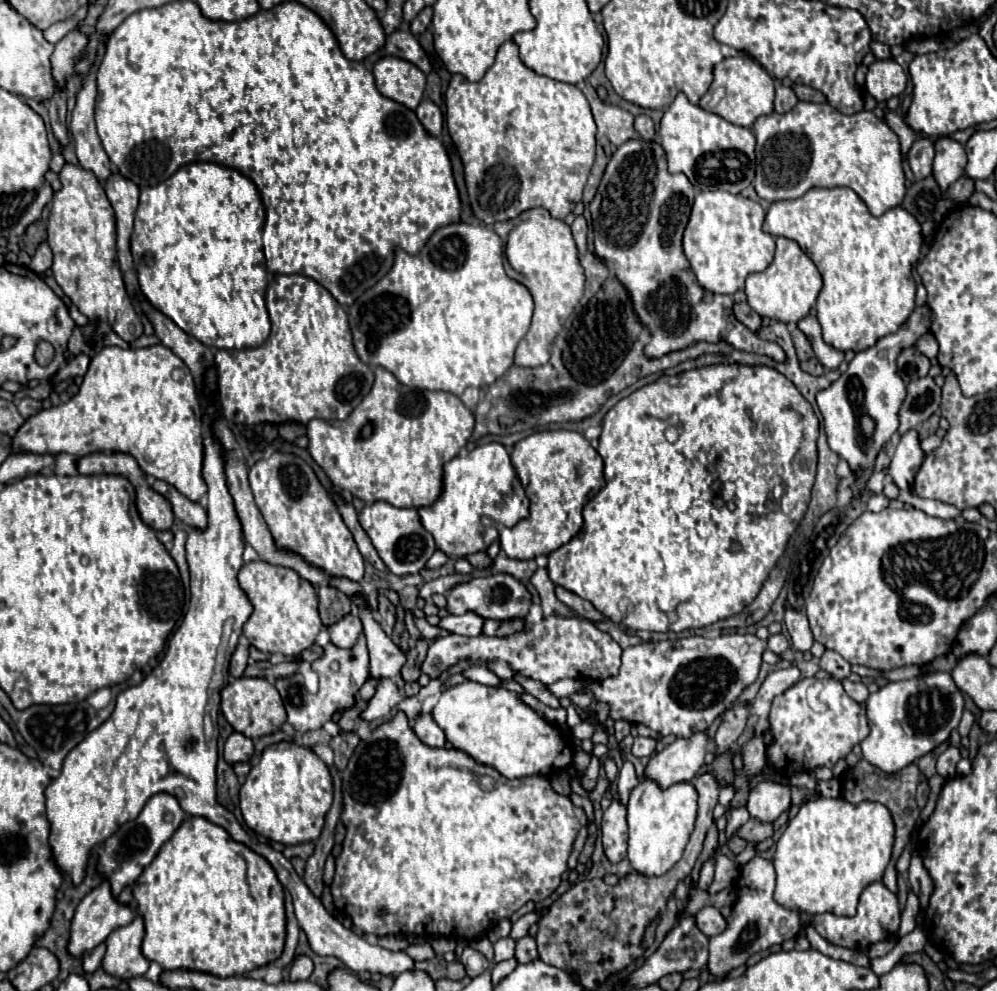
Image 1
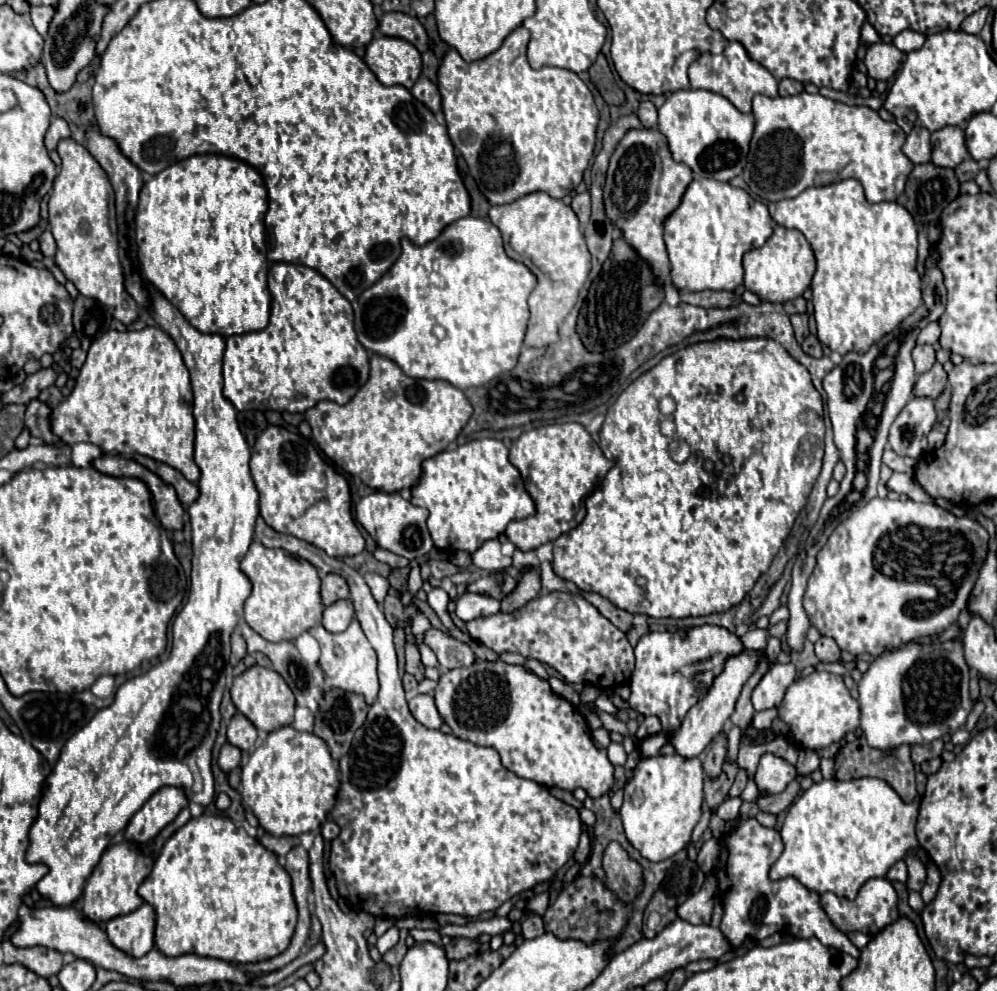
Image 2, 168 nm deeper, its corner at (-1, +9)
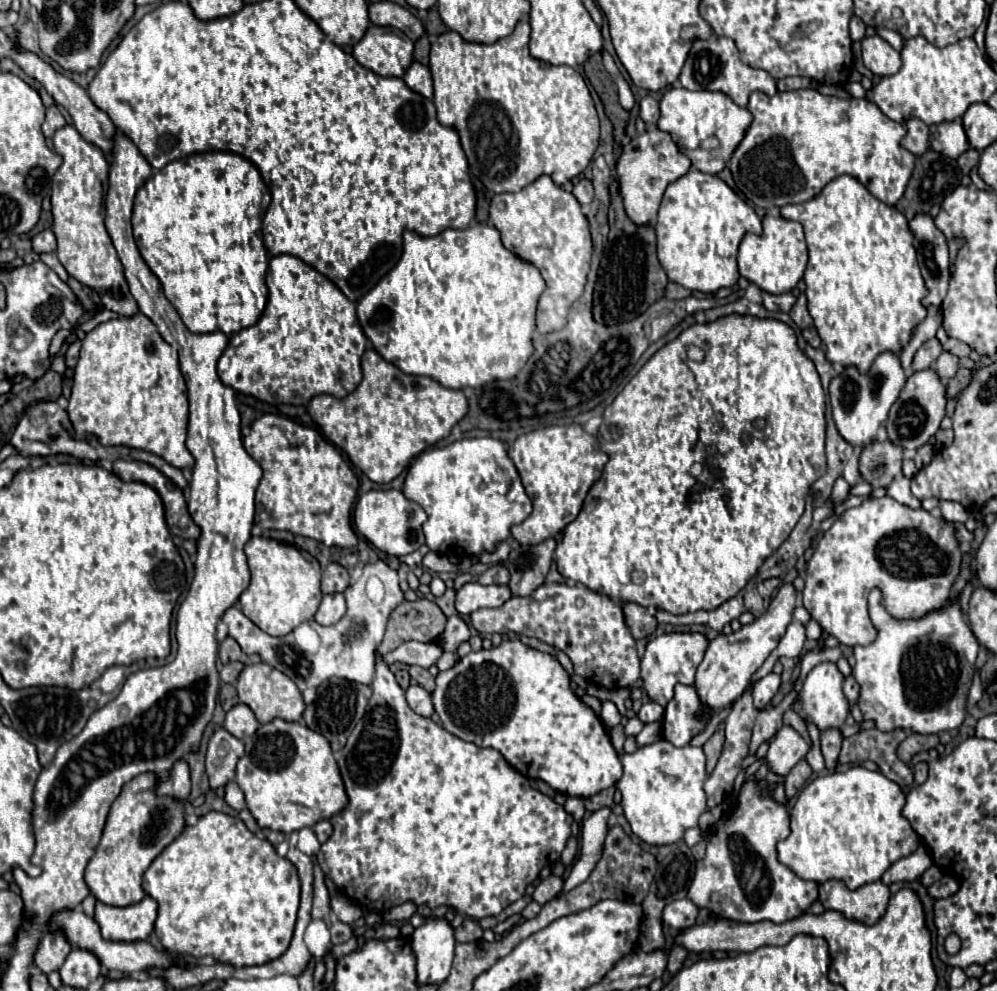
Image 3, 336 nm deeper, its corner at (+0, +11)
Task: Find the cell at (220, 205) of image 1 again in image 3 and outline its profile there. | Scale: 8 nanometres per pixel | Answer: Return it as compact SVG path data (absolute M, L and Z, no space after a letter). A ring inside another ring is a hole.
M201 151L171 161L137 191L131 217L137 247L191 333L221 331L231 335L259 321L269 293L265 283L269 253L261 235L261 215L269 203L271 193L259 169L231 151Z

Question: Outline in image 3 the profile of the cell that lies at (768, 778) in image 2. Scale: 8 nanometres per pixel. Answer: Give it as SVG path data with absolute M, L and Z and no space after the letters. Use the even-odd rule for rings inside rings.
M783 725L777 735L771 739L767 751L767 763L779 775L787 775L809 751L805 739L789 725Z

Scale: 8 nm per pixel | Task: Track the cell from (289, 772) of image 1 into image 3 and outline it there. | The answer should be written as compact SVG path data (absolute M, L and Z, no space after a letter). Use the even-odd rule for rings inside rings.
M273 719L265 725L259 725L253 737L245 741L245 755L237 763L235 781L245 793L247 809L255 817L259 827L269 827L281 833L293 833L303 827L313 827L315 823L329 819L339 813L347 805L347 793L343 787L343 779L339 775L339 767L331 753L329 741L303 723L291 723L283 719Z

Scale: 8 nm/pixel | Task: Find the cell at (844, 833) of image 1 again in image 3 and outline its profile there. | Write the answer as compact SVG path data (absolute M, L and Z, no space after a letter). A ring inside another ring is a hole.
M849 767L849 769L843 769L843 771L835 771L831 775L823 775L823 777L817 777L813 779L797 797L795 805L793 805L793 811L791 811L791 835L785 839L785 841L779 841L777 843L777 853L779 853L779 861L783 865L787 865L793 873L797 873L801 879L809 879L809 881L817 881L817 883L825 883L829 879L841 879L849 889L857 889L861 885L867 885L867 883L873 883L873 881L879 881L881 875L899 859L911 855L917 847L919 847L919 837L917 833L913 831L913 827L909 825L909 821L903 817L901 809L905 805L905 793L901 791L901 787L895 783L895 781L889 781L885 775L881 775L879 771L867 771L863 767Z

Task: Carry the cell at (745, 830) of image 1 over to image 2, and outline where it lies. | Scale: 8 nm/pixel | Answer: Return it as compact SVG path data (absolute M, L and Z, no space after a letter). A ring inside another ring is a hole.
M792 781L792 783L786 787L784 793L772 795L772 797L760 797L760 799L758 799L758 807L760 807L760 811L764 811L764 813L778 815L778 813L784 811L786 807L790 807L790 803L796 799L798 791L800 791L798 781Z

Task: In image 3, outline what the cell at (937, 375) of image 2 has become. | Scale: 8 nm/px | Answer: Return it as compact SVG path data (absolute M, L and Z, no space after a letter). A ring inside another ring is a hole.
M943 351L943 353L939 355L939 359L935 361L933 369L939 373L939 377L941 377L943 381L947 381L947 379L951 379L951 377L957 373L957 369L959 369L959 357Z

